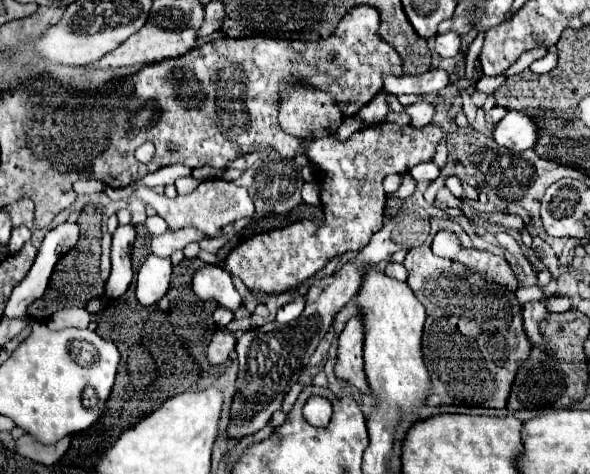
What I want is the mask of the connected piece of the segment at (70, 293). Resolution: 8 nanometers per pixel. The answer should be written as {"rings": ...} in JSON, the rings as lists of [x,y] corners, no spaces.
{"rings":[[[86,206],[78,218],[78,226],[80,226],[80,240],[76,244],[76,248],[68,254],[64,254],[64,258],[60,258],[60,262],[54,268],[54,274],[50,278],[50,286],[44,292],[44,298],[38,298],[36,302],[32,302],[32,306],[28,306],[28,316],[32,320],[38,322],[48,322],[48,318],[56,312],[56,308],[64,308],[64,306],[80,306],[86,308],[86,304],[92,298],[100,298],[104,294],[104,282],[100,278],[100,222],[102,222],[102,212],[96,206]]]}

